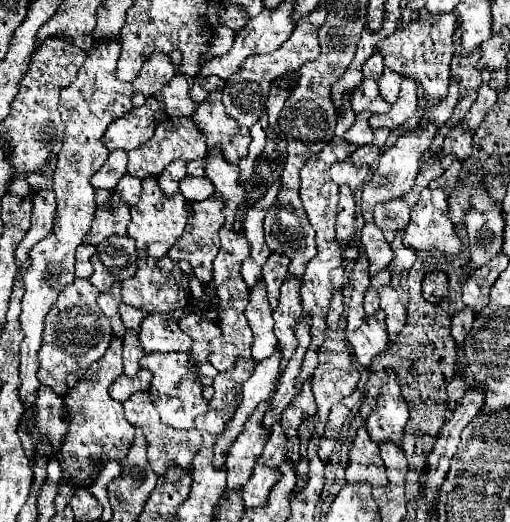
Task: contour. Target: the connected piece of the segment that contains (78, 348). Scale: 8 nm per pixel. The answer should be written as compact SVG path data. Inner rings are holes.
M75 279L57 297L55 305L45 317L43 345L39 349L39 371L37 377L43 385L51 387L55 393L67 393L83 377L85 369L105 355L111 343L111 325L97 305L97 289L89 279Z

